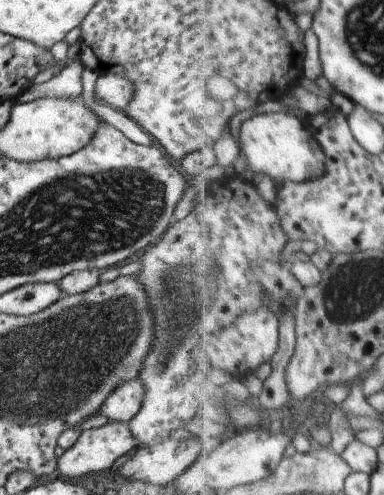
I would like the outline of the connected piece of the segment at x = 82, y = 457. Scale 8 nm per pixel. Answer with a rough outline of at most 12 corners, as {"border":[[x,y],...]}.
{"border":[[128,424],[84,430],[57,460],[65,478],[106,470],[134,446]]}

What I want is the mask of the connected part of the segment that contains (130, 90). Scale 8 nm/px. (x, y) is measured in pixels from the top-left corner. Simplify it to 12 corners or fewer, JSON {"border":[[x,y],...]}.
{"border":[[100,73],[95,98],[124,111],[135,86],[124,75]]}

